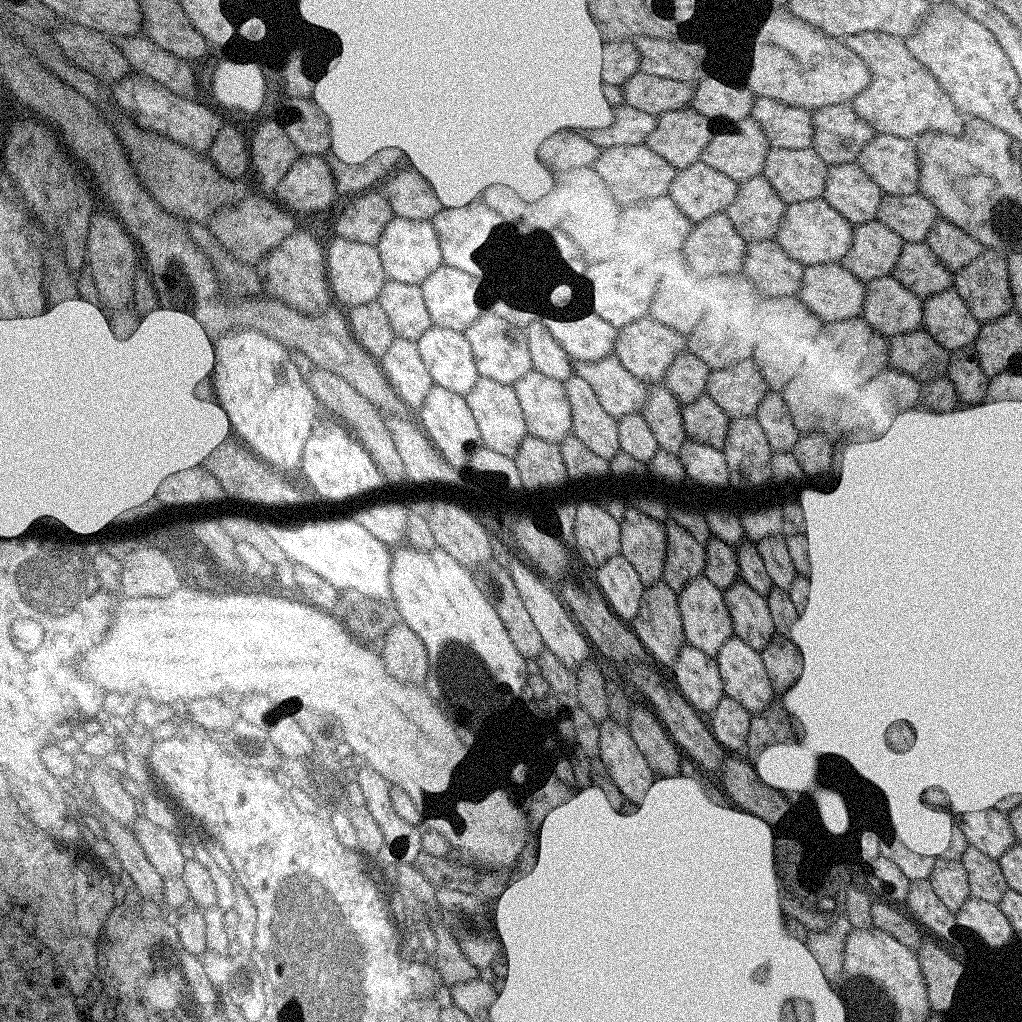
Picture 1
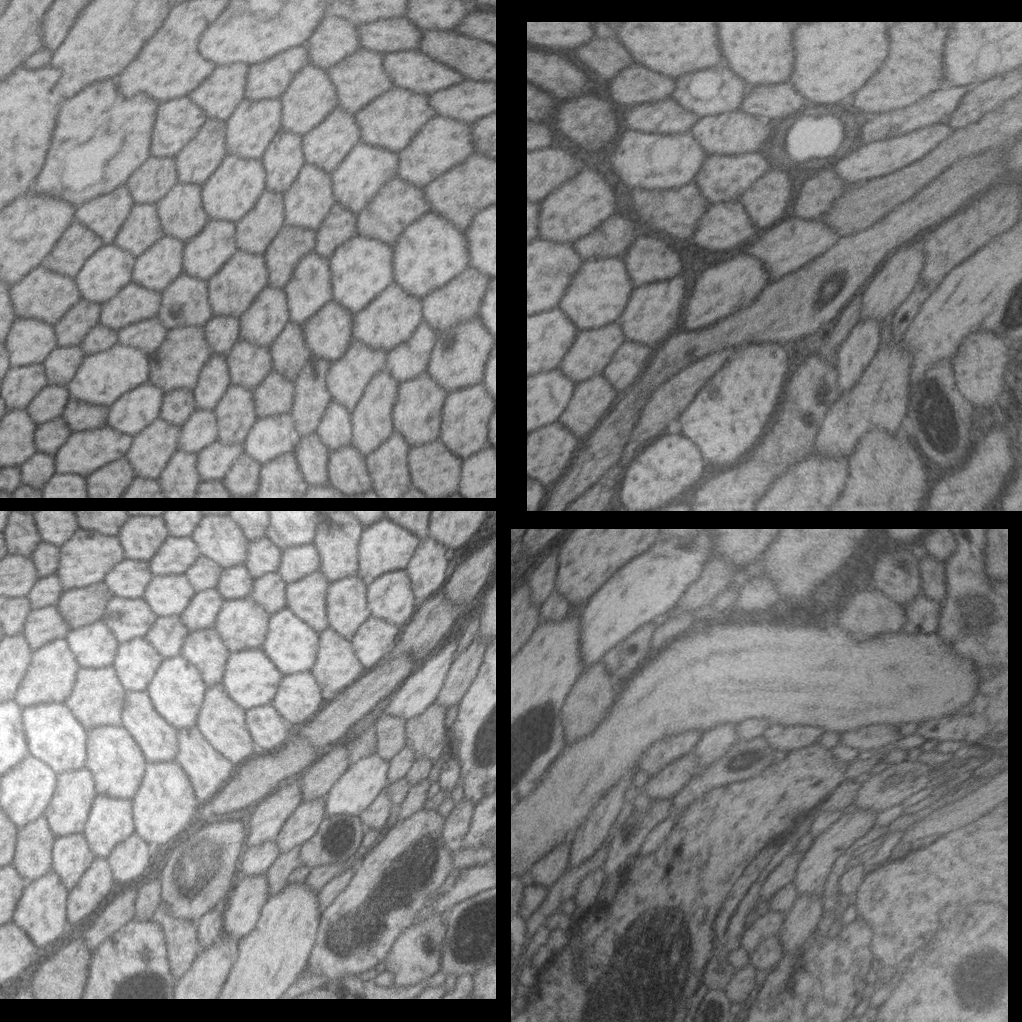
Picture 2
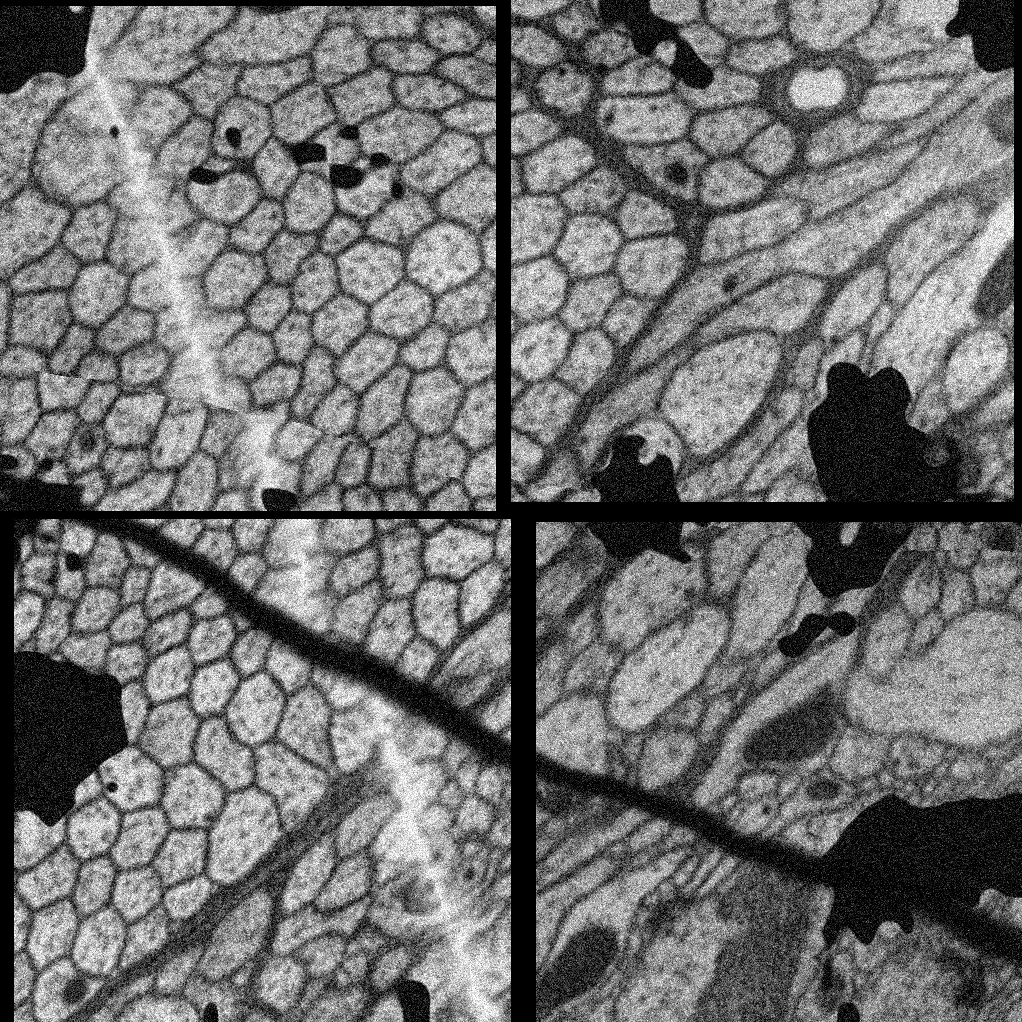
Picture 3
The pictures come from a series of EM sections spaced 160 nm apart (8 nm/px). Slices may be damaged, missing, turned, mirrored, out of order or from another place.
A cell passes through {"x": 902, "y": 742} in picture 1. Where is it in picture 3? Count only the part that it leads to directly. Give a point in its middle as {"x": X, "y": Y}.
{"x": 169, "y": 735}

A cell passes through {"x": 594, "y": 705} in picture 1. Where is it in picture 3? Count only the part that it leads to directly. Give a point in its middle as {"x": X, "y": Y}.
{"x": 426, "y": 741}

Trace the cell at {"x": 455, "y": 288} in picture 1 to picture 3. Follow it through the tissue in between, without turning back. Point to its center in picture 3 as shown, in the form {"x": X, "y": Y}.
{"x": 536, "y": 291}

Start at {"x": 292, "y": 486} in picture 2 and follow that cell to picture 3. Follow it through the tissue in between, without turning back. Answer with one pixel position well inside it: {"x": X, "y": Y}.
{"x": 320, "y": 465}

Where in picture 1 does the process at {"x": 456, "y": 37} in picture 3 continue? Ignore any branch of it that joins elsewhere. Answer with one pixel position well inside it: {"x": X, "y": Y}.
{"x": 609, "y": 63}

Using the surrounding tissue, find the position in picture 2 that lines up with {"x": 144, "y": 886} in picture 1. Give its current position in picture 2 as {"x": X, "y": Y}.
{"x": 824, "y": 883}

